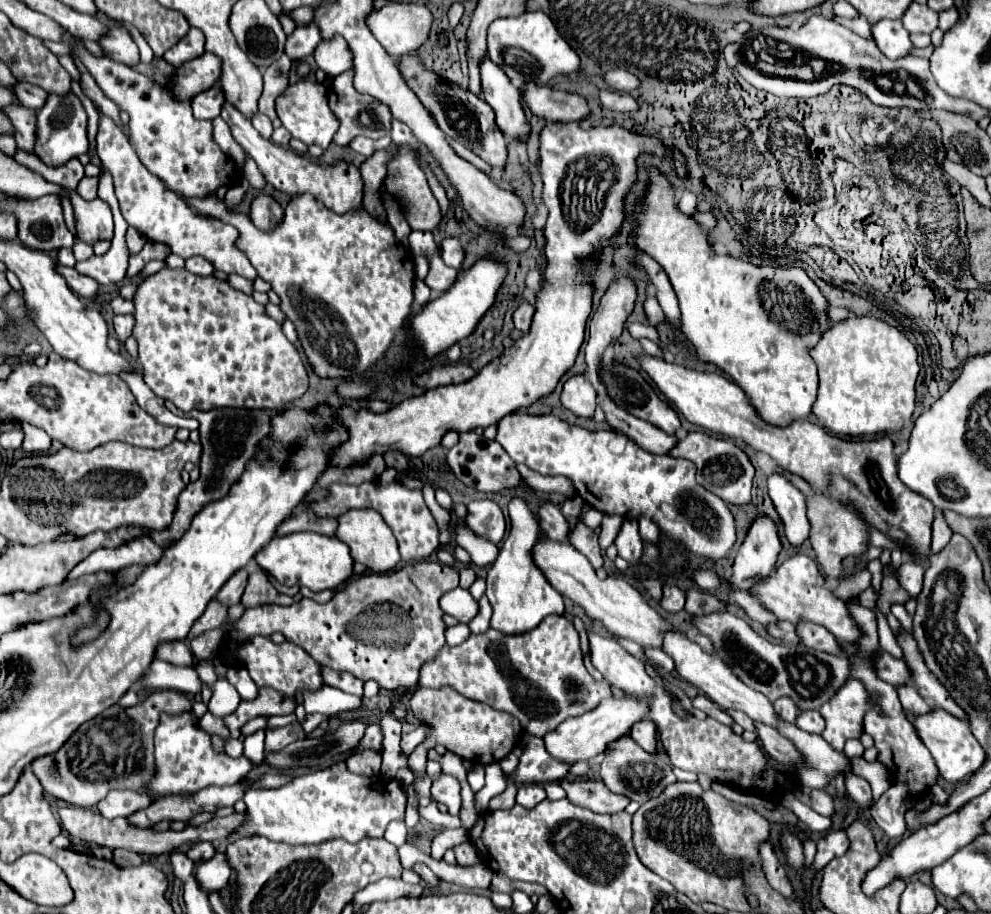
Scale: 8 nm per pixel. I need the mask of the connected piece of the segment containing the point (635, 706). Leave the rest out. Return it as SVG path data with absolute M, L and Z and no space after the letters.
M632 696L602 700L594 710L578 718L568 718L554 732L548 732L544 736L546 748L552 756L558 756L558 760L590 760L602 754L608 748L608 744L626 736L636 722L644 720L648 714L648 708L650 708L648 702L640 702Z

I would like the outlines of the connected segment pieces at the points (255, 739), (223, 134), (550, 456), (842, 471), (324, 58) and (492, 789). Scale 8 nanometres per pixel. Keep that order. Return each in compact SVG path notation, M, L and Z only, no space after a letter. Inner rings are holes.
M258 730L252 736L244 738L244 756L252 758L254 762L260 762L262 754L264 754L264 730Z
M216 118L212 122L212 128L214 128L214 142L220 146L220 150L230 156L234 162L238 164L244 164L244 150L236 144L236 140L230 136L230 128L228 124L222 120L222 118Z
M524 412L508 414L500 420L495 440L516 464L526 464L530 470L544 476L568 476L578 496L600 512L614 512L626 518L648 514L672 542L698 558L716 562L734 546L736 526L726 502L698 488L694 478L696 468L690 460L646 452L612 430L588 432L570 426L553 413L550 416L532 416ZM614 440L620 440L620 450Z
M642 352L638 356L642 370L656 382L660 392L684 414L684 418L712 434L724 438L742 440L768 454L780 468L802 476L808 484L818 484L818 488L830 488L830 496L836 500L846 500L858 504L866 522L890 536L904 540L914 560L926 560L930 554L930 532L934 520L934 504L922 494L912 492L898 478L898 458L894 454L894 444L888 436L876 440L842 440L832 436L824 428L812 422L796 420L788 428L774 428L764 420L758 420L746 394L728 378L696 372L682 364L670 364L662 358Z
M340 36L330 40L330 44L320 42L314 58L318 68L330 78L336 78L338 74L350 70L350 52L346 52L346 44L342 44Z
M490 764L486 766L486 786L482 790L476 792L476 798L474 798L474 804L476 804L476 810L478 812L484 812L488 808L488 802L498 796L500 792L504 792L506 788L506 774L504 770L500 768L500 764Z

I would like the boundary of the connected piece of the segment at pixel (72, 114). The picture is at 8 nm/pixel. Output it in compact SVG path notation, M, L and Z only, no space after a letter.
M74 92L68 94L48 94L46 104L38 112L38 158L48 166L62 166L70 158L76 158L88 152L88 136L86 136L88 116Z

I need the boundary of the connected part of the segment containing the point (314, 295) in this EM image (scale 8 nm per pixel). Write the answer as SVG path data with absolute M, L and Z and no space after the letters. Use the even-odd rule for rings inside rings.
M216 192L204 198L182 196L182 200L186 200L196 214L216 218L238 230L236 246L248 256L258 276L280 296L280 308L296 326L306 360L318 378L360 378L370 366L384 358L396 332L410 316L416 280L414 254L396 238L388 222L380 222L364 208L336 214L312 194L300 194L286 204L282 222L274 230L258 230L248 214L228 208Z

